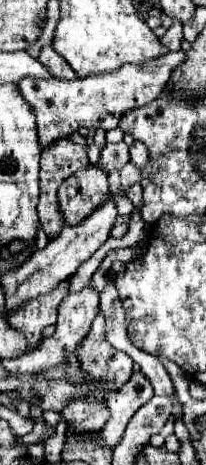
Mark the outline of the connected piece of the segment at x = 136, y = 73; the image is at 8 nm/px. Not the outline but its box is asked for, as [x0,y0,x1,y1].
[18,51,182,147]

